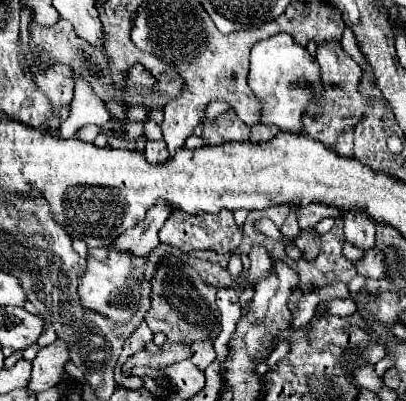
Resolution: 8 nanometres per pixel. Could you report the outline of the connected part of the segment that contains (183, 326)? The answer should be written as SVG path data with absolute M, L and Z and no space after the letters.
M167 255L159 261L151 285L151 309L145 315L145 323L153 333L163 333L167 341L201 341L215 339L221 331L221 315L215 303L217 289L207 285L199 273L177 255Z

